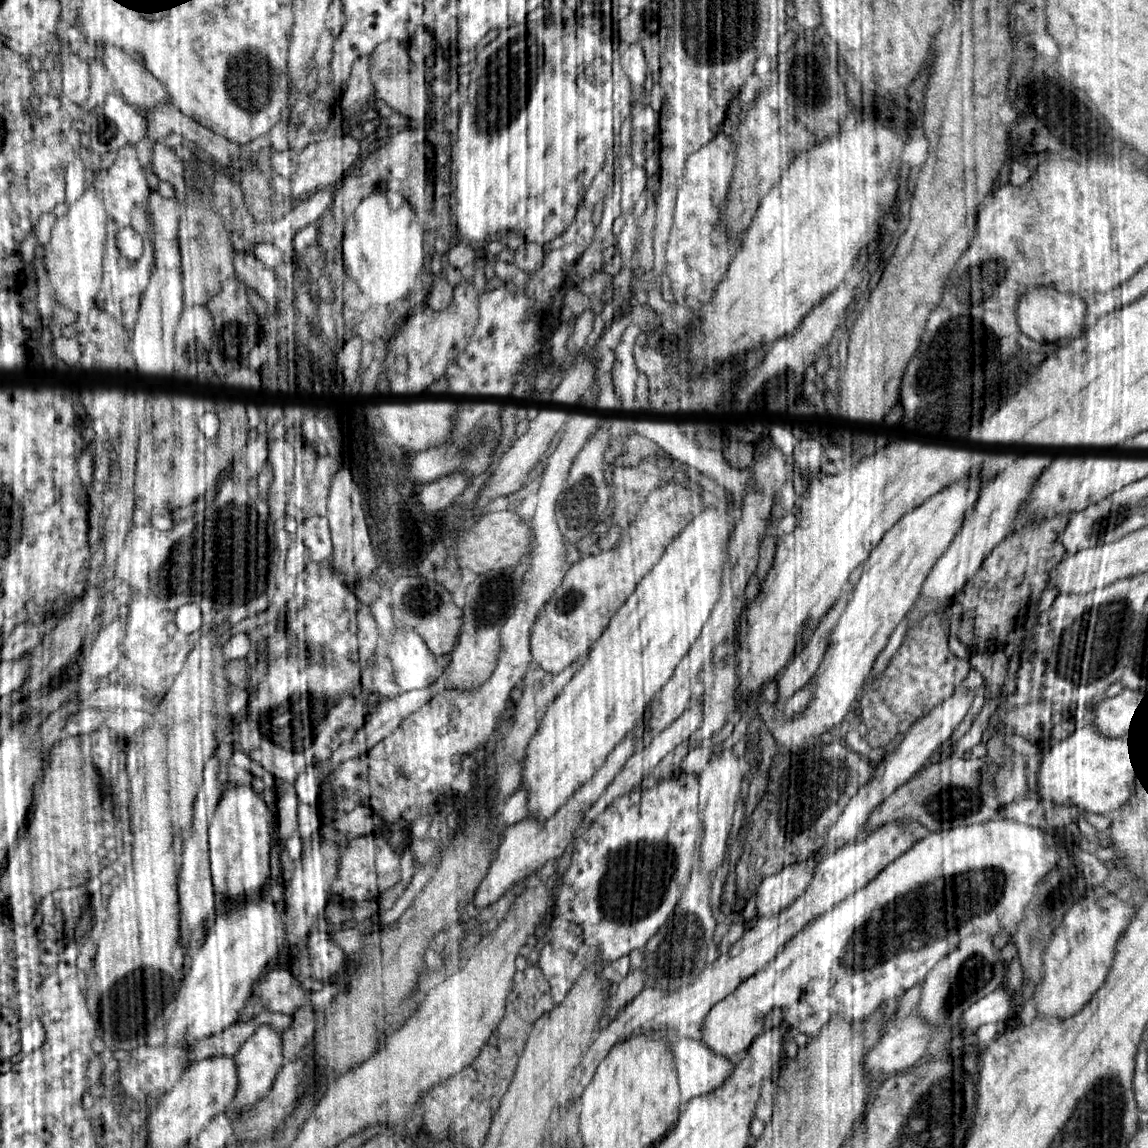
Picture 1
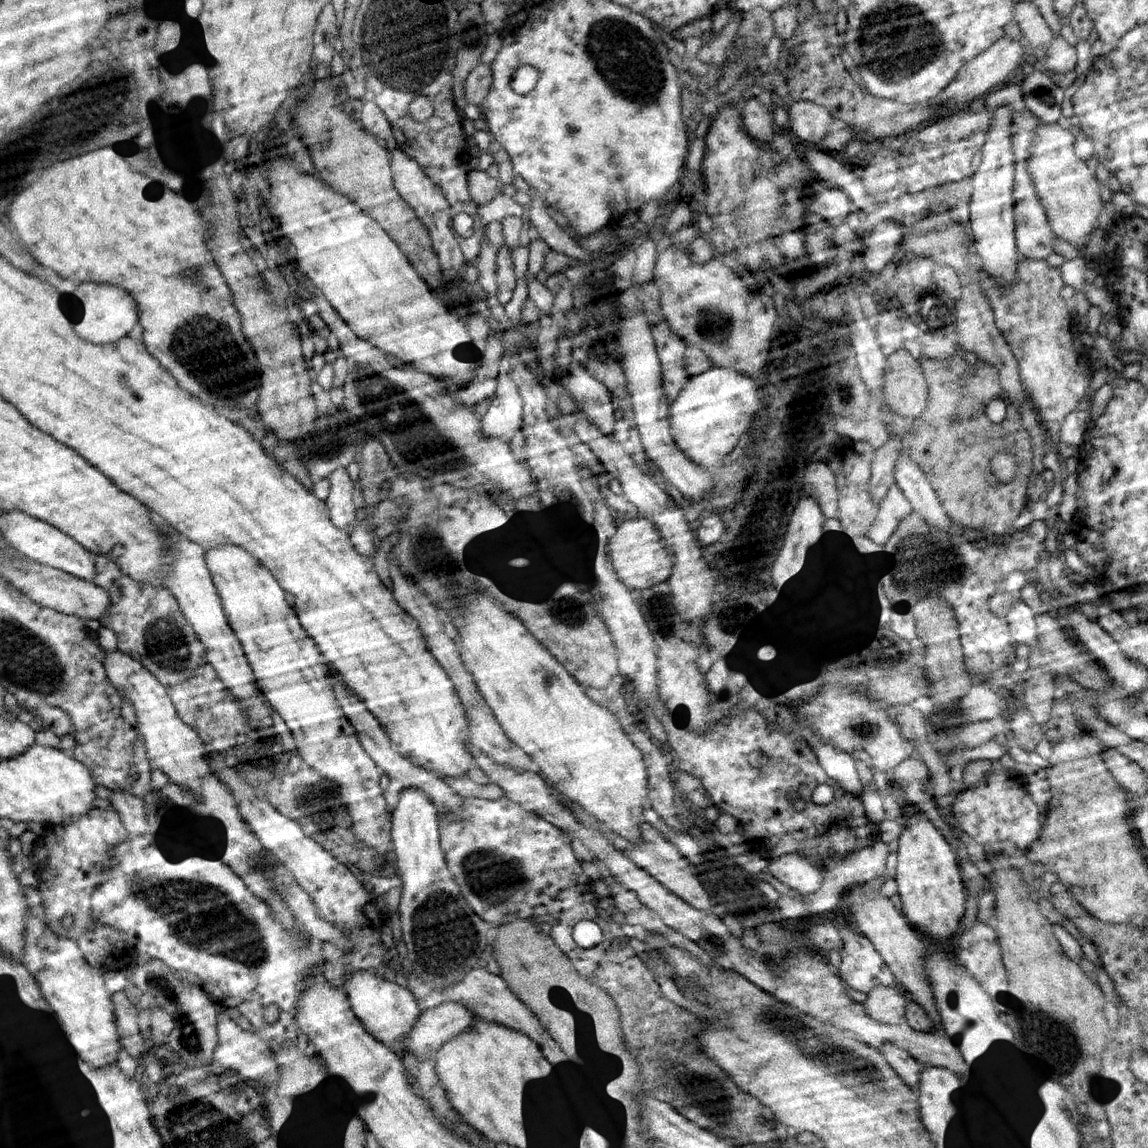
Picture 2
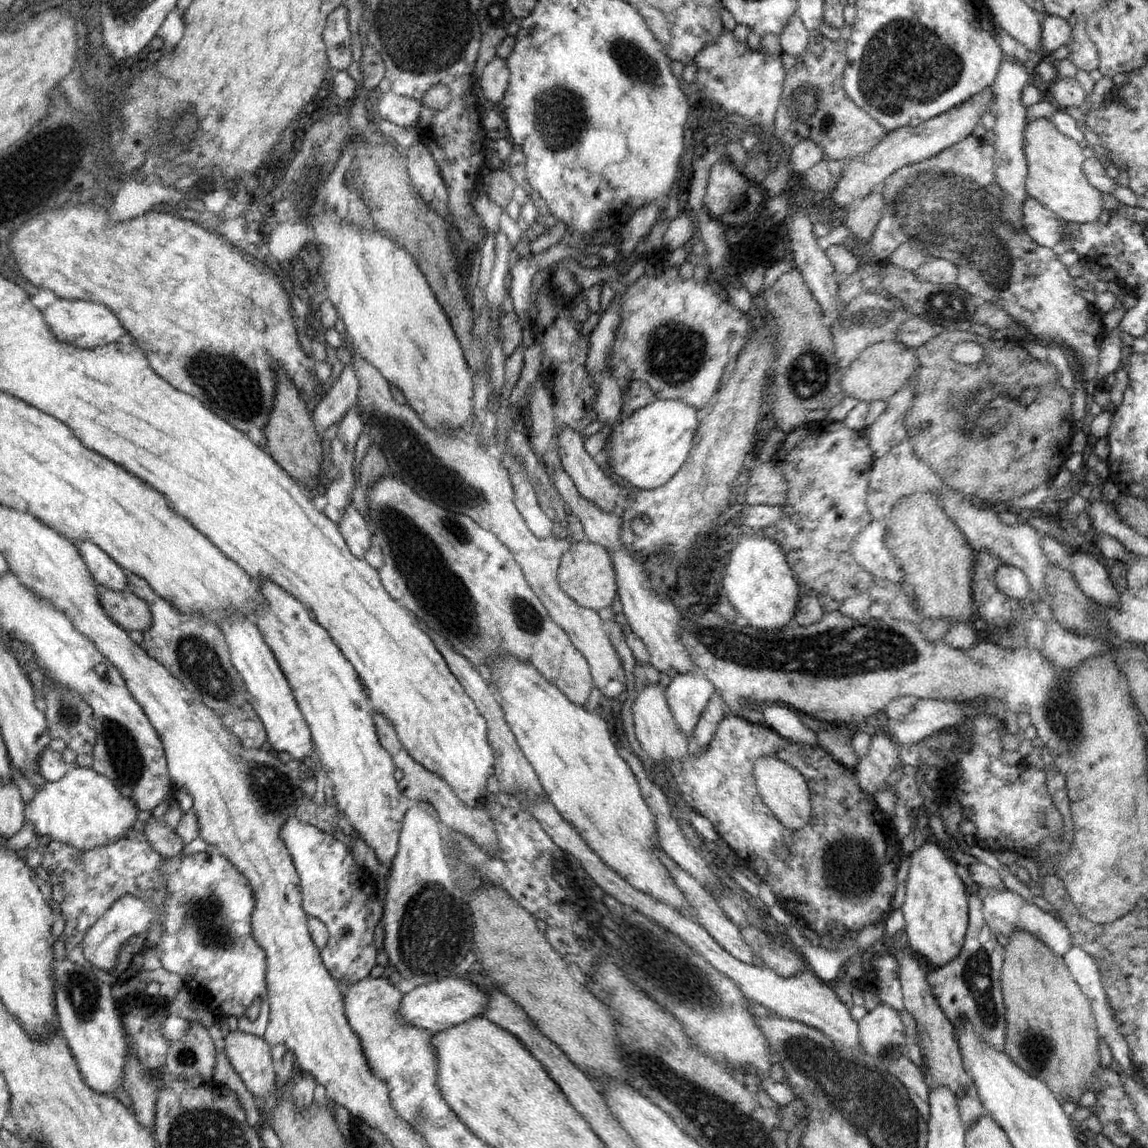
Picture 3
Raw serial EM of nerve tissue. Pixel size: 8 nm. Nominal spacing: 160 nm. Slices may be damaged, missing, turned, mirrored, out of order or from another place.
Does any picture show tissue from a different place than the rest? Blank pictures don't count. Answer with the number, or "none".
none

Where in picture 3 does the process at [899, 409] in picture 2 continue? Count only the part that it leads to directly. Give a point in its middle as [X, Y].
[880, 371]

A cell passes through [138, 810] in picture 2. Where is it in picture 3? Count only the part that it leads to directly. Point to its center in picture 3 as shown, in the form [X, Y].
[166, 842]

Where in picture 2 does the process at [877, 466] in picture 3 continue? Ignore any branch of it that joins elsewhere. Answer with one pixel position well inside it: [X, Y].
[895, 508]

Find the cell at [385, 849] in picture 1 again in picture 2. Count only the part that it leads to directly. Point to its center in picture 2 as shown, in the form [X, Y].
[800, 873]

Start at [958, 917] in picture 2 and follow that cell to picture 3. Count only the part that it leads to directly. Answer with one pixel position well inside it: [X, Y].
[935, 914]

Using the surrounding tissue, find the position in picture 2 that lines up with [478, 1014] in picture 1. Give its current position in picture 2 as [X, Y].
[692, 994]

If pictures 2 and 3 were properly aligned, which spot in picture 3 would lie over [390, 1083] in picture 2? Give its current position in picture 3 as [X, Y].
[369, 1057]

